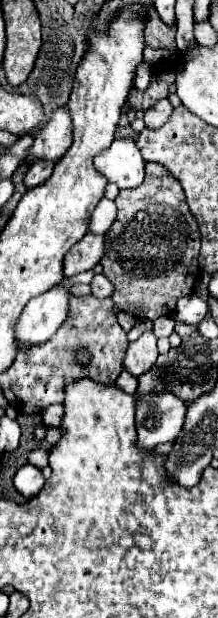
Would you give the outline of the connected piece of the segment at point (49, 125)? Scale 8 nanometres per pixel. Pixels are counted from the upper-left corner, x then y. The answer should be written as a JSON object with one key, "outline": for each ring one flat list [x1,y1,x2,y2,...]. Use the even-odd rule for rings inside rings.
{"outline":[[67,107,53,111,51,119,35,135,33,147,27,151,29,161,57,163,71,147,71,119]]}

